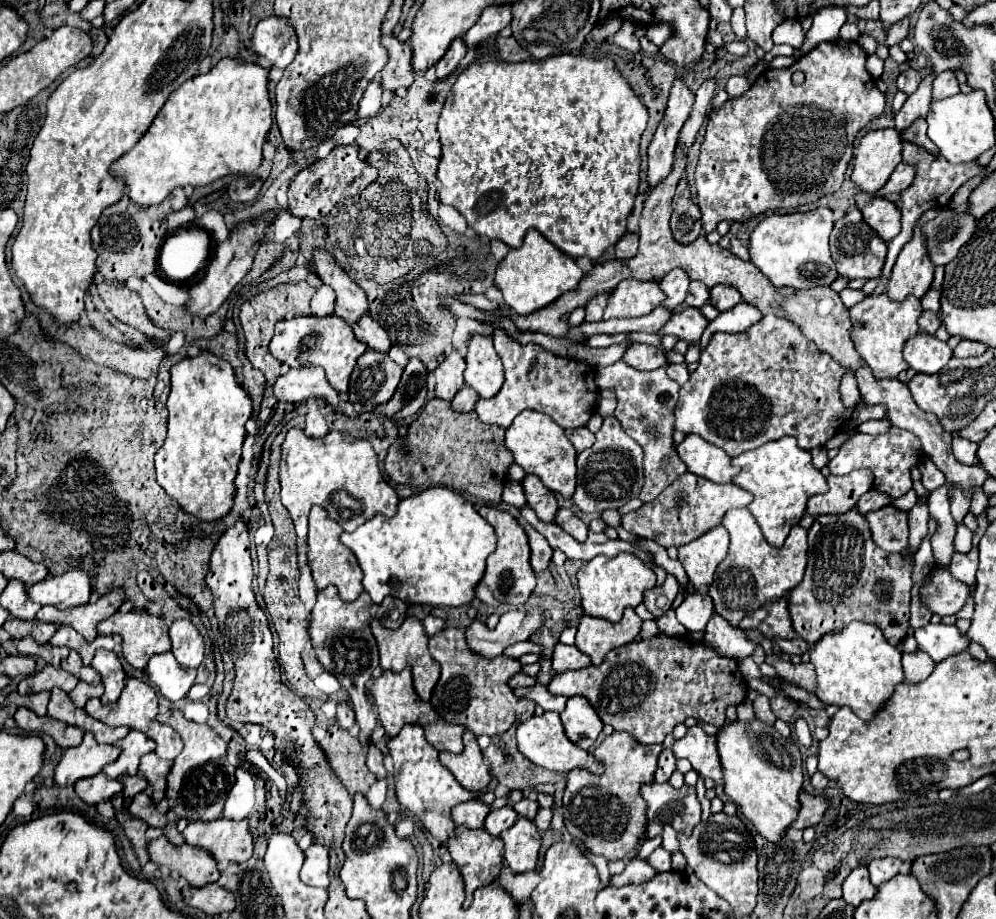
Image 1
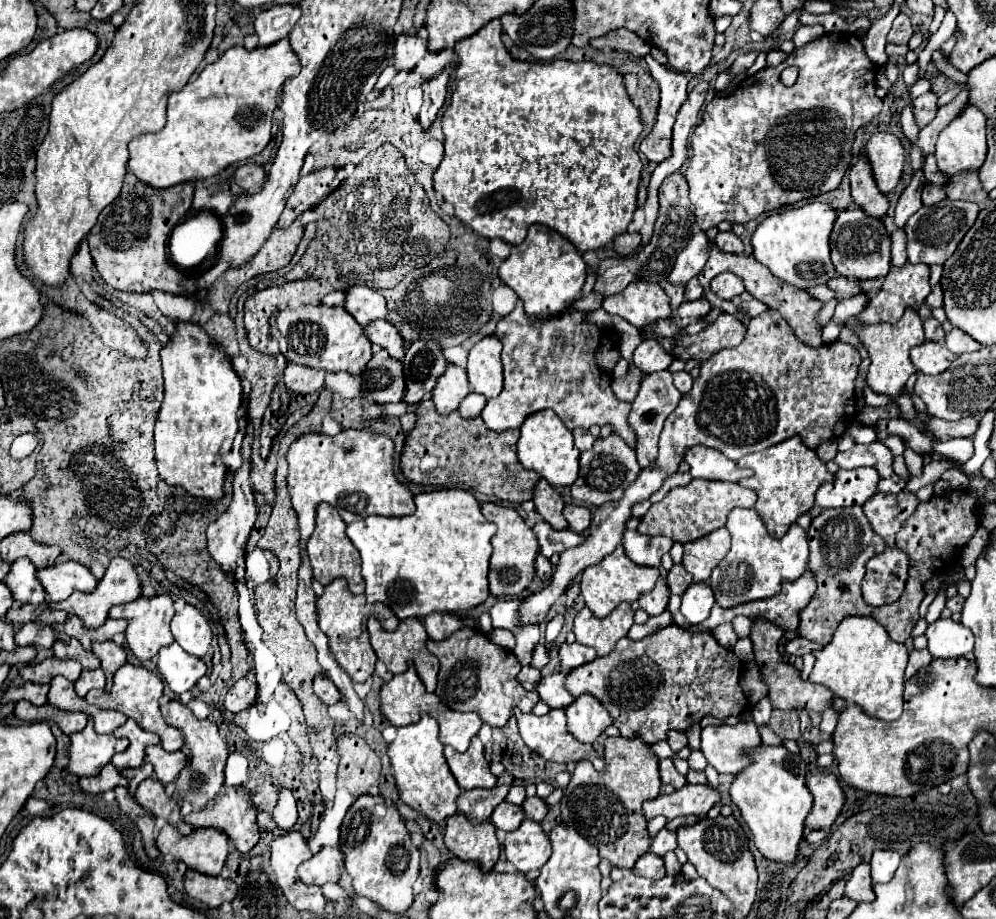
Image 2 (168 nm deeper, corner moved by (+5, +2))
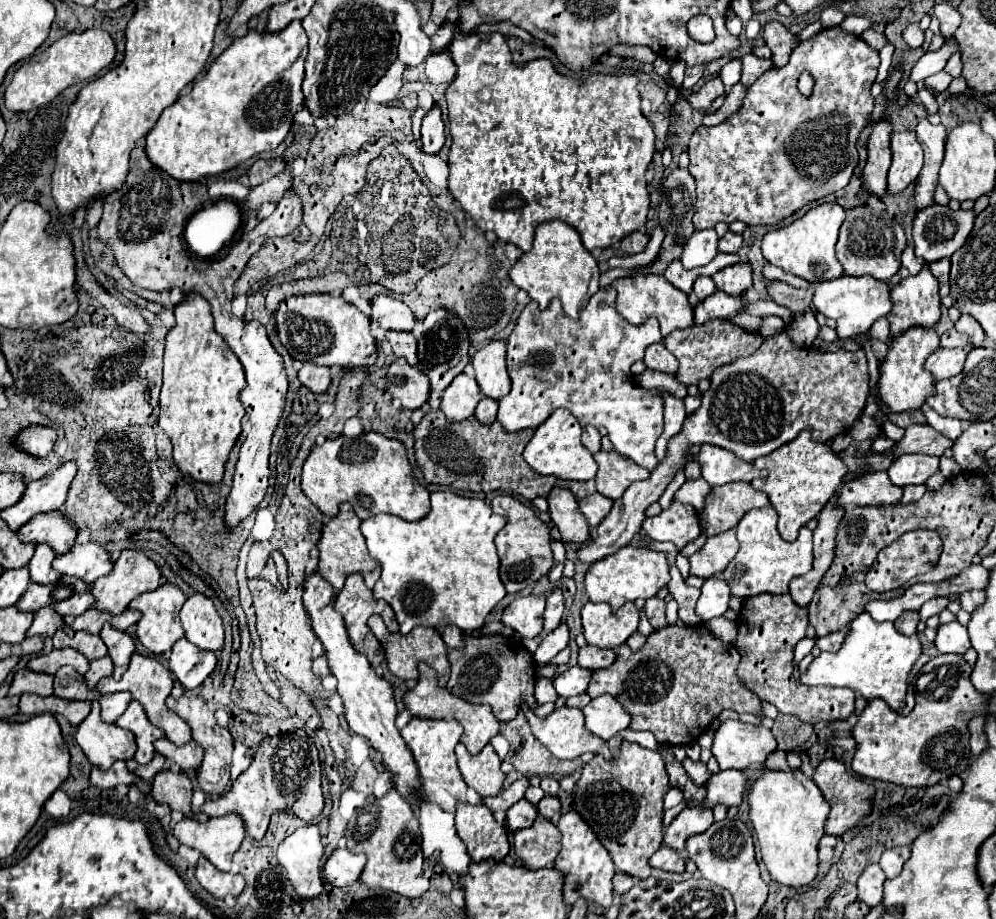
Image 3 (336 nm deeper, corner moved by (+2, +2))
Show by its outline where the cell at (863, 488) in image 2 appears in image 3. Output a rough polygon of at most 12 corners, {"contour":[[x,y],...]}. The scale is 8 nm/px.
{"contour":[[887,472],[841,488],[841,506],[889,506],[903,488]]}

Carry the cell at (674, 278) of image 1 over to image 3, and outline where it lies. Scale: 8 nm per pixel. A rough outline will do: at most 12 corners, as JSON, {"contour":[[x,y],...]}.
{"contour":[[695,230],[683,248],[685,268],[705,266],[717,254],[717,232]]}

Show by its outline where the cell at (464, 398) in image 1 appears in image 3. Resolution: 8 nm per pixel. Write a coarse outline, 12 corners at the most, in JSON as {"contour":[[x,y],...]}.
{"contour":[[483,398],[475,410],[481,424],[497,418],[497,400]]}

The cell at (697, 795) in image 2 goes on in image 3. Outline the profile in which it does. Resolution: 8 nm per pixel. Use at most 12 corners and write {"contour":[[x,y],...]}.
{"contour":[[741,770],[713,774],[701,806],[739,806],[747,788]]}

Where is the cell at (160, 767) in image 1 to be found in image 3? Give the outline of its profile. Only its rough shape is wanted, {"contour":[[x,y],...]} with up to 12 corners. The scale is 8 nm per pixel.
{"contour":[[167,738],[155,750],[183,770],[199,768],[203,748],[193,740],[177,746]]}

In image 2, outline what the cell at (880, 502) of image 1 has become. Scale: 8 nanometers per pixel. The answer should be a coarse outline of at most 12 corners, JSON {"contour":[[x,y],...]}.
{"contour":[[894,478],[878,482],[878,492],[898,494],[904,490],[908,478]]}

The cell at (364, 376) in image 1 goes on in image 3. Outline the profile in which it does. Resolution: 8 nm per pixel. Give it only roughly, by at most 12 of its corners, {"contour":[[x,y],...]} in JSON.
{"contour":[[405,358],[387,372],[387,390],[405,410],[429,400],[429,378]]}

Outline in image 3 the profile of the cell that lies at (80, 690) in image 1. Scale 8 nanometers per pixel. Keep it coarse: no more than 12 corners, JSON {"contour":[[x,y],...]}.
{"contour":[[109,656],[91,662],[85,674],[89,688],[95,688],[103,676],[111,676]]}

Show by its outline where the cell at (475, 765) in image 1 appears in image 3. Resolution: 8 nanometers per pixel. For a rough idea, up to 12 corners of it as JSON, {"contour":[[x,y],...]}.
{"contour":[[493,746],[473,756],[455,748],[467,786],[497,796],[505,774]]}

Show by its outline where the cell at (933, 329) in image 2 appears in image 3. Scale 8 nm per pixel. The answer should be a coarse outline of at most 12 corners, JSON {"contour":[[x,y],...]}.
{"contour":[[957,330],[941,336],[943,348],[967,348],[971,350],[971,338]]}

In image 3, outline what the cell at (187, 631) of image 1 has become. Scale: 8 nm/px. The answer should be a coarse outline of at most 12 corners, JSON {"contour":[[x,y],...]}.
{"contour":[[193,594],[181,608],[185,638],[221,650],[223,622],[211,598]]}

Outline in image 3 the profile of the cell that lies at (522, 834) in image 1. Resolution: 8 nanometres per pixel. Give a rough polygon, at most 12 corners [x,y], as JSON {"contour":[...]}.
{"contour":[[537,818],[515,832],[517,864],[531,870],[553,866],[561,832]]}

